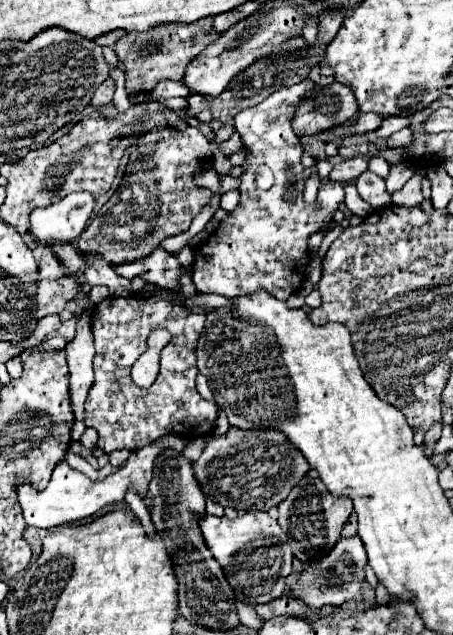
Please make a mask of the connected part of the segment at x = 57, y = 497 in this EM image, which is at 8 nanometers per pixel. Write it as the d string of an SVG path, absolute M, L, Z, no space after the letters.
M168 434L162 436L160 440L134 450L128 458L128 464L124 468L120 468L116 474L108 476L102 482L92 482L88 476L84 476L82 472L70 468L70 464L66 460L60 460L54 468L54 474L50 478L50 484L46 486L46 490L36 490L28 480L18 480L16 482L16 494L20 500L20 506L24 510L24 518L28 526L34 528L54 528L60 524L70 524L76 522L80 518L92 516L94 512L98 512L102 506L106 506L106 502L116 502L116 500L124 500L126 490L134 488L140 496L146 496L146 488L148 482L153 478L155 469L155 460L158 455L164 452L166 446L182 446L184 448L184 438Z

